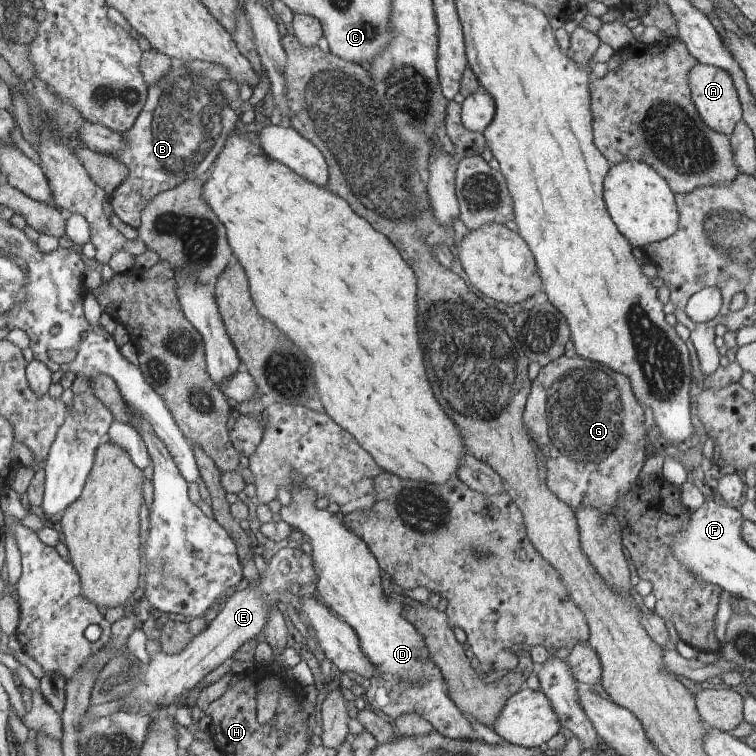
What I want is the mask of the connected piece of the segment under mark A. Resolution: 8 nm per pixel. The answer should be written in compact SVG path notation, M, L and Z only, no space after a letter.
M697 63L694 69L690 70L689 87L692 91L694 106L697 107L697 114L701 115L706 126L730 137L737 128L738 122L742 121L744 117L744 107L741 99L738 98L737 87L734 86L733 76L730 75L730 72L722 70L718 66Z

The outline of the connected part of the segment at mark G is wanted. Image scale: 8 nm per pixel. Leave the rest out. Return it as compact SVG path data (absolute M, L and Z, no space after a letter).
M562 354L560 358L556 358L554 362L550 362L541 367L540 374L534 379L534 394L530 394L530 406L526 406L526 428L530 430L532 438L538 442L540 452L544 454L546 460L546 482L550 482L550 488L558 494L558 498L568 504L571 508L578 506L592 506L600 512L612 513L618 502L634 490L638 490L640 482L640 472L646 464L646 445L650 443L650 430L646 429L646 406L642 406L642 402L638 402L636 395L633 393L632 383L628 376L620 374L620 372L612 370L608 366L599 362L591 361L589 358L572 357Z

